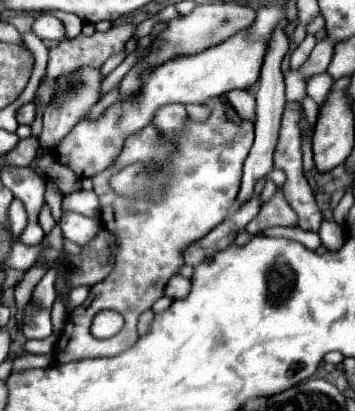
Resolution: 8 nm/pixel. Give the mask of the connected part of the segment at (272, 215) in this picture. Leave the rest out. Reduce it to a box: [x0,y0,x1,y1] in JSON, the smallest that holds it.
[246,187,297,234]

